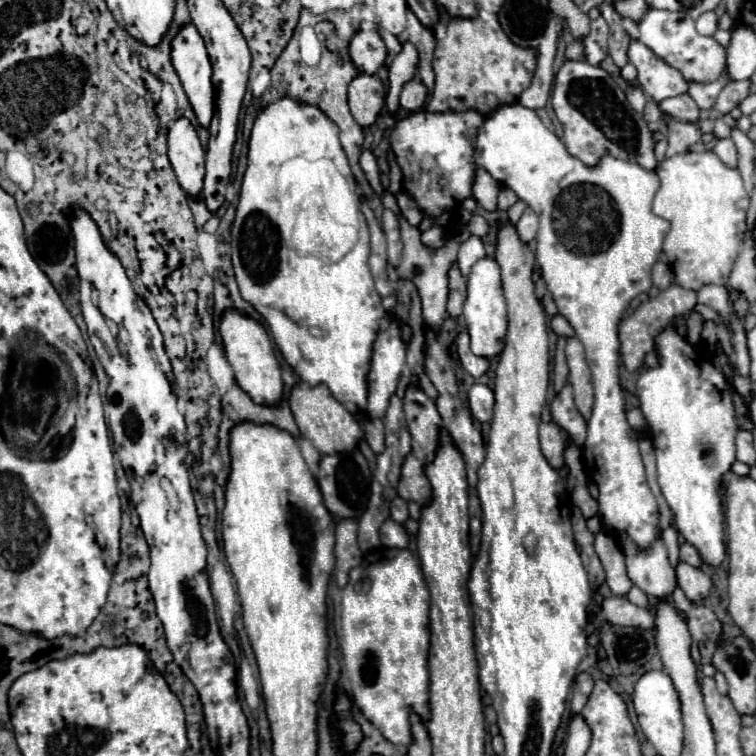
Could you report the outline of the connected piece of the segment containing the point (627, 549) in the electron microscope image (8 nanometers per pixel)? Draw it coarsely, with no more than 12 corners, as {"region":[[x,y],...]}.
{"region":[[626,535],[628,577],[654,599],[670,597],[676,579],[662,539],[640,553]]}

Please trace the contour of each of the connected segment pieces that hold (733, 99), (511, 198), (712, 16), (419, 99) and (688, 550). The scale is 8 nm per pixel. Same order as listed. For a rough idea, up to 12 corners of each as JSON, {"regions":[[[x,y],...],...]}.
{"regions":[[[730,81],[714,109],[730,113],[750,95],[750,81]],[[508,187],[500,189],[498,209],[506,211],[518,197]],[[714,11],[696,19],[700,35],[714,35],[718,17]],[[408,81],[400,93],[400,107],[408,113],[424,109],[426,87]],[[690,543],[680,547],[680,561],[700,567],[702,559]]]}

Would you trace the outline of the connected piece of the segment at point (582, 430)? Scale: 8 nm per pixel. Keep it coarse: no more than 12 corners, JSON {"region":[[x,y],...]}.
{"region":[[570,383],[552,399],[552,421],[578,449],[586,421],[576,409]]}

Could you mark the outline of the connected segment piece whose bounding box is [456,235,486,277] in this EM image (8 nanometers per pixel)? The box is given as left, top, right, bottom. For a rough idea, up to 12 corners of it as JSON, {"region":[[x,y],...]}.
{"region":[[472,235],[460,245],[458,269],[468,277],[472,265],[482,259],[484,245]]}

